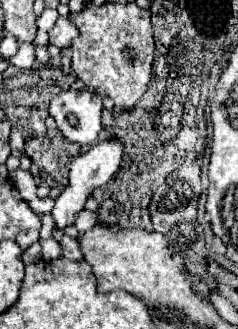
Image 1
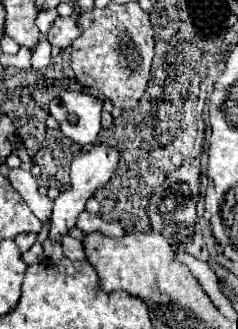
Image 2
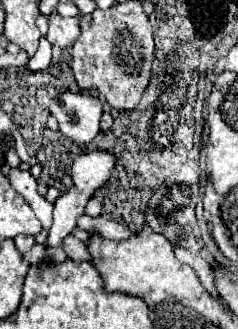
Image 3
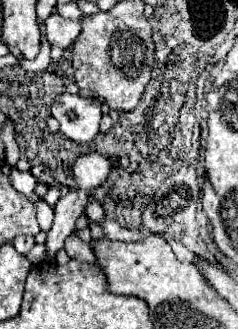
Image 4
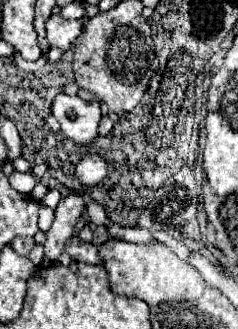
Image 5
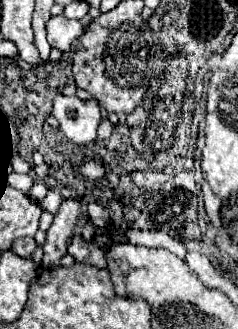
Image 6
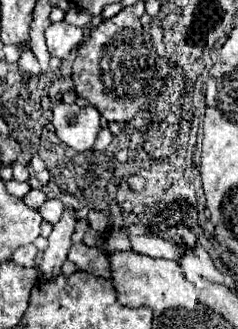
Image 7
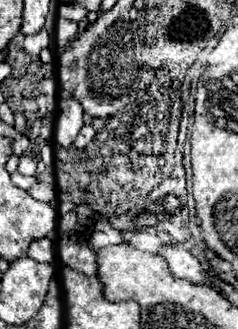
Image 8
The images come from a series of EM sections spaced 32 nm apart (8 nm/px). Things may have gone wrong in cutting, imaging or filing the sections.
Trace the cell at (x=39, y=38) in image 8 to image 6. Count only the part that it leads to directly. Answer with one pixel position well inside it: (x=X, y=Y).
(x=7, y=50)

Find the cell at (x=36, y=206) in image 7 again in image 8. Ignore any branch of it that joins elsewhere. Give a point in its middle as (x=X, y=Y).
(x=42, y=192)

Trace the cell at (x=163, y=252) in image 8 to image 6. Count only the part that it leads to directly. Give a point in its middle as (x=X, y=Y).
(x=199, y=264)

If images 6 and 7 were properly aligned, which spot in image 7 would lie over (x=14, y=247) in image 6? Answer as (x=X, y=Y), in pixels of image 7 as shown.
(x=14, y=254)

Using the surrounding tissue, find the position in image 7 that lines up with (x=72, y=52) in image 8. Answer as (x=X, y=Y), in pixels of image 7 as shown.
(x=81, y=59)

